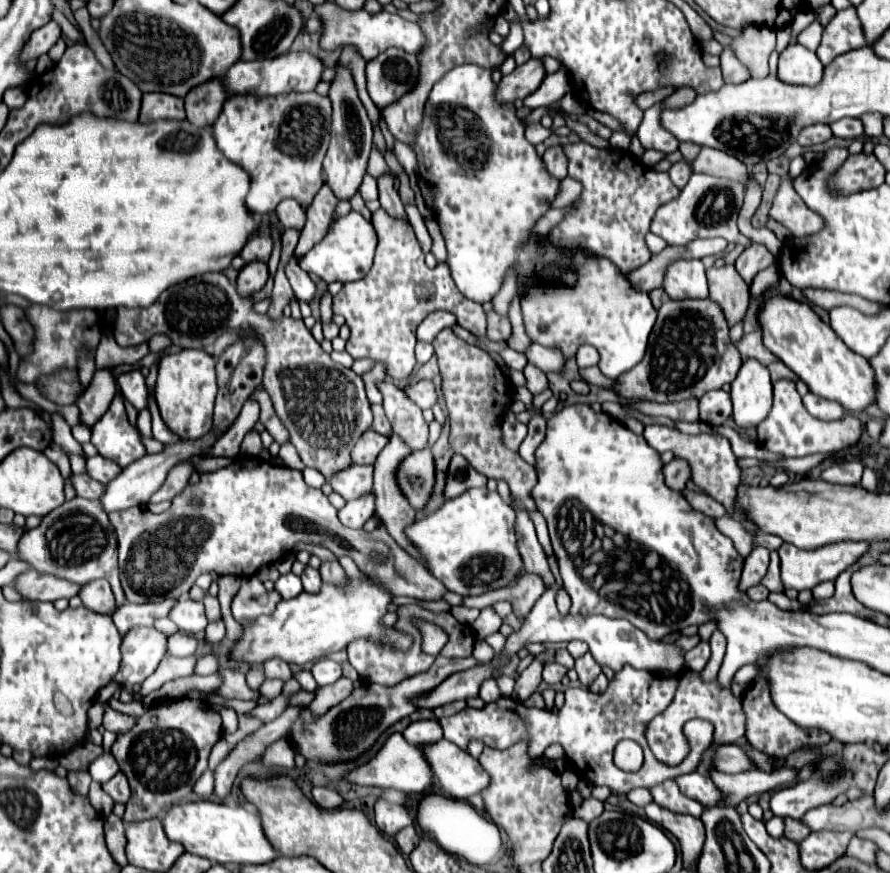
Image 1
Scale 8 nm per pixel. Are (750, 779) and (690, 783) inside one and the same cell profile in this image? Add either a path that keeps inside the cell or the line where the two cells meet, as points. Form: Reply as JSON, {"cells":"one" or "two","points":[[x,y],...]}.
{"cells":"two","points":[[708,774],[715,783],[715,786],[727,795],[720,805]]}

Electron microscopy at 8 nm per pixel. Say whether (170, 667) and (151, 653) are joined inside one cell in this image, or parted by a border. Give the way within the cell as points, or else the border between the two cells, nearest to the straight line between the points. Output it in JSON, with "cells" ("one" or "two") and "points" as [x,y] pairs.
{"cells":"two","points":[[141,685],[149,676],[151,676],[151,674],[153,674],[153,672],[155,672],[155,670],[159,667],[161,660],[165,657]]}

